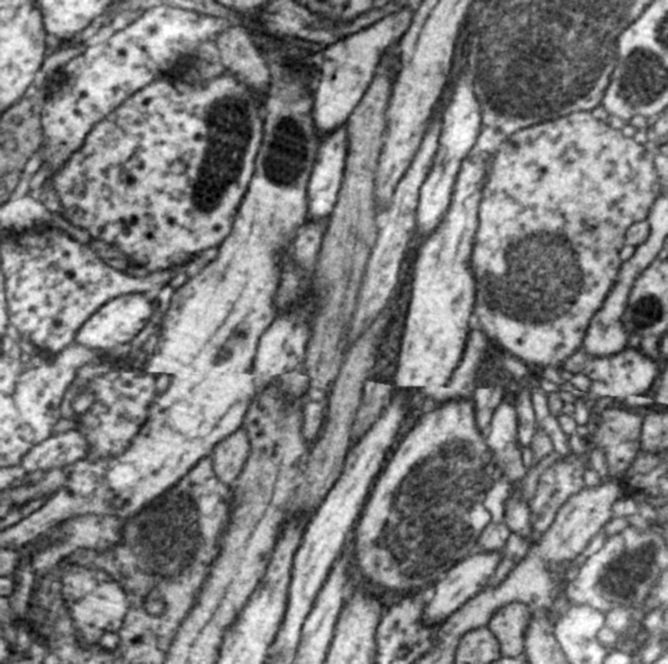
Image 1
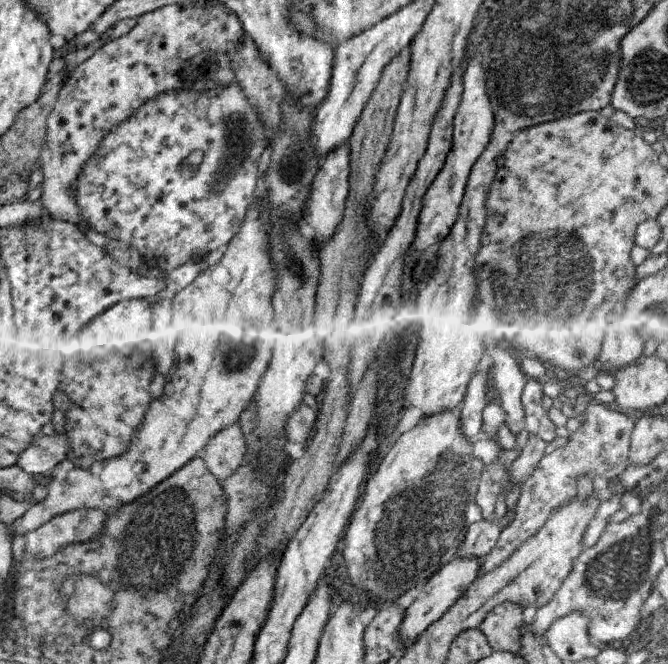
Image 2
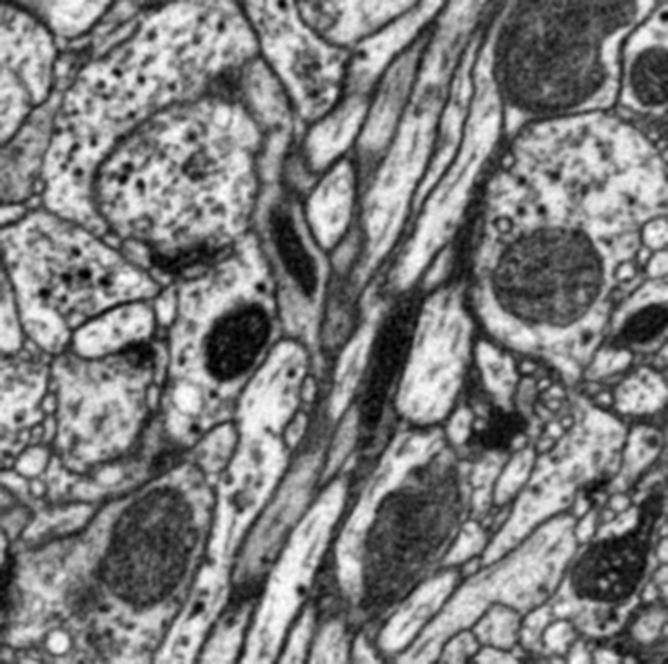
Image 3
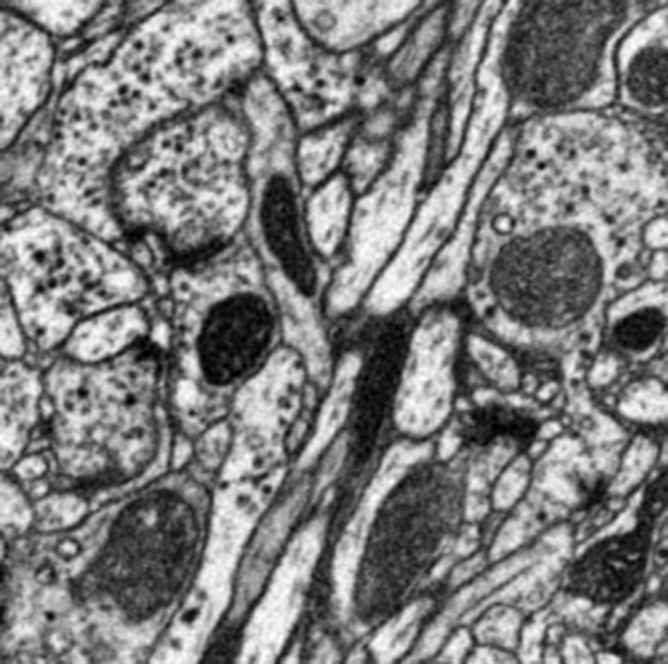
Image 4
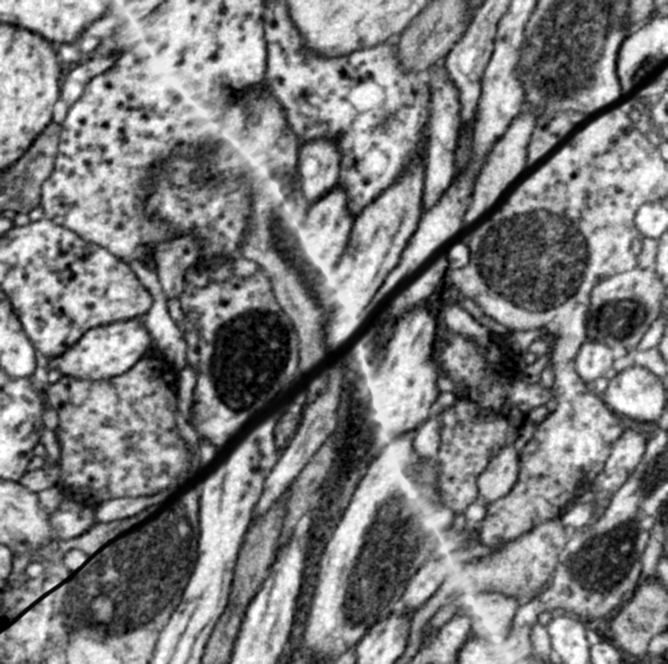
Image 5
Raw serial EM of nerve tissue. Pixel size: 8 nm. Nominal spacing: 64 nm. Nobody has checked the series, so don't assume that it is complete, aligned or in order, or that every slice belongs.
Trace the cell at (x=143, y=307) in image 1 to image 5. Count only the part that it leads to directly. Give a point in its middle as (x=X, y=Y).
(x=108, y=350)

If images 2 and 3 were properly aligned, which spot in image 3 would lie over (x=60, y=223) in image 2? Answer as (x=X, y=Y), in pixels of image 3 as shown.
(x=66, y=223)

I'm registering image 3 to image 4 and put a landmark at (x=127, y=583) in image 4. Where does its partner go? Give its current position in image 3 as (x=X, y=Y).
(x=127, y=583)

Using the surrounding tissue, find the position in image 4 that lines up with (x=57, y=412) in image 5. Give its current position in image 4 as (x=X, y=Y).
(x=48, y=400)

